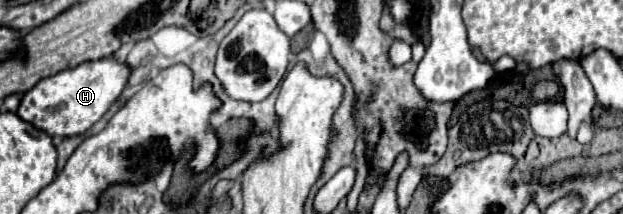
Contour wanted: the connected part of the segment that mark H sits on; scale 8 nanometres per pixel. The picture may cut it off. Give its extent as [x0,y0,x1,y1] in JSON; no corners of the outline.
[17,56,129,136]

